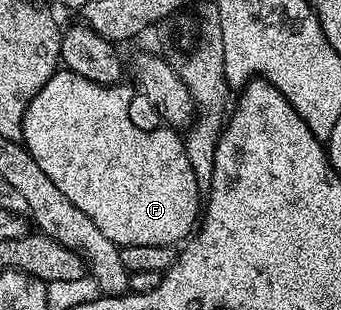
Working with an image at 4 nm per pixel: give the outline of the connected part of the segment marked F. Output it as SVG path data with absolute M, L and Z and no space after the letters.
M58 69L49 78L47 85L43 85L43 89L39 89L39 93L27 109L25 120L21 126L23 146L29 150L31 157L35 157L35 161L39 161L39 169L43 169L43 173L47 173L47 177L51 177L51 181L55 185L59 185L59 193L63 193L63 197L67 197L67 201L71 201L71 205L75 205L75 209L83 209L83 213L87 213L87 217L91 217L91 221L95 221L99 233L103 233L118 247L180 244L190 238L191 232L198 226L199 216L203 211L203 192L197 184L195 169L191 169L191 161L187 161L184 138L174 128L168 125L160 125L161 127L155 128L154 131L144 131L143 128L136 127L133 124L133 119L129 116L128 95L129 91L125 88L125 85L104 87L95 81L87 81L87 77L79 77L70 71Z

